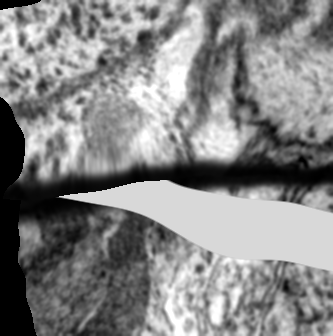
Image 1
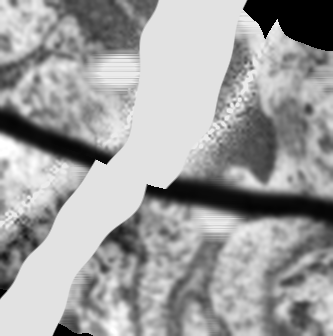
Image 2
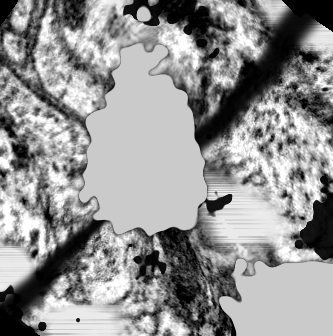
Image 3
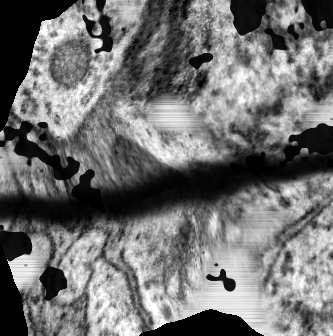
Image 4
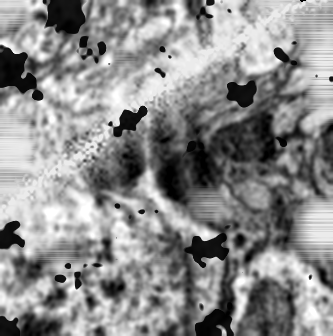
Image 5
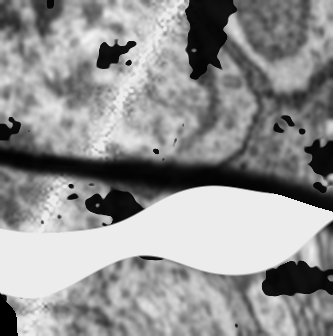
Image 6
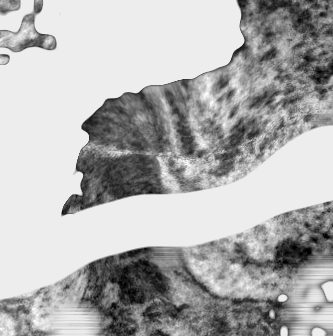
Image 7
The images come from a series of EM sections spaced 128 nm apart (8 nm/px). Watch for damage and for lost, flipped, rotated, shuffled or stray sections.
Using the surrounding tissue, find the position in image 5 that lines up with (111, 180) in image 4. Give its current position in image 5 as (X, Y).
(227, 200)

